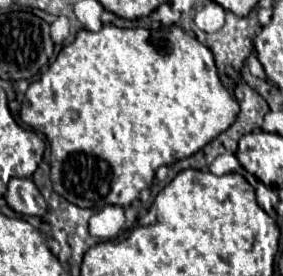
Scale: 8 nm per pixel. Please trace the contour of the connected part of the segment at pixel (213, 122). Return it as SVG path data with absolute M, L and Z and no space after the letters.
M105 25L97 33L81 29L77 33L75 41L61 49L61 53L57 55L53 65L47 69L47 73L39 81L29 85L29 89L25 93L25 101L21 105L23 123L33 127L35 131L45 133L45 137L51 143L51 183L53 183L53 191L59 193L61 197L65 197L67 201L71 201L77 207L91 207L91 209L101 209L103 205L121 205L121 207L131 205L135 199L139 199L139 193L153 183L155 171L161 165L171 165L171 163L185 159L185 157L191 157L193 153L203 149L219 133L229 129L229 125L235 121L237 113L239 113L239 103L221 85L219 75L217 75L217 67L215 67L215 61L213 61L213 53L205 45L201 45L195 37L187 35L179 25L161 27L161 29L155 29L155 31L145 29L145 27L121 29L121 27L115 27L115 25Z

